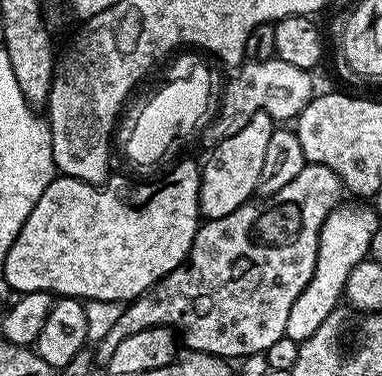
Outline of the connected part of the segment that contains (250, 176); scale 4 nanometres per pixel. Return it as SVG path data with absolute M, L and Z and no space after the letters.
M262 111L251 118L245 129L233 133L233 137L225 137L221 145L210 148L211 156L207 164L202 164L199 176L199 213L204 220L225 217L256 194L261 165L265 162L265 149L276 126L276 120Z

